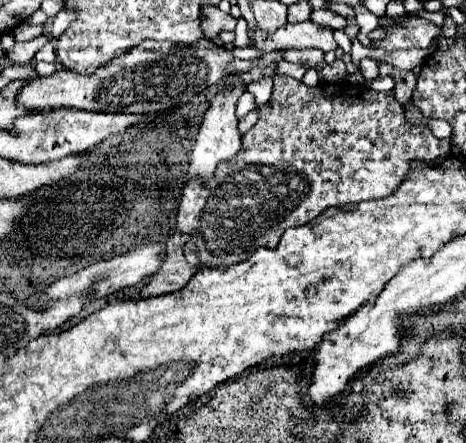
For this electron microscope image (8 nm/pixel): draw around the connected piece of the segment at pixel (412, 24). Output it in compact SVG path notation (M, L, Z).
M406 19L400 25L390 25L386 27L390 37L386 41L374 43L374 47L382 47L388 53L398 51L398 49L428 49L436 39L442 37L442 25L434 25L426 19Z

